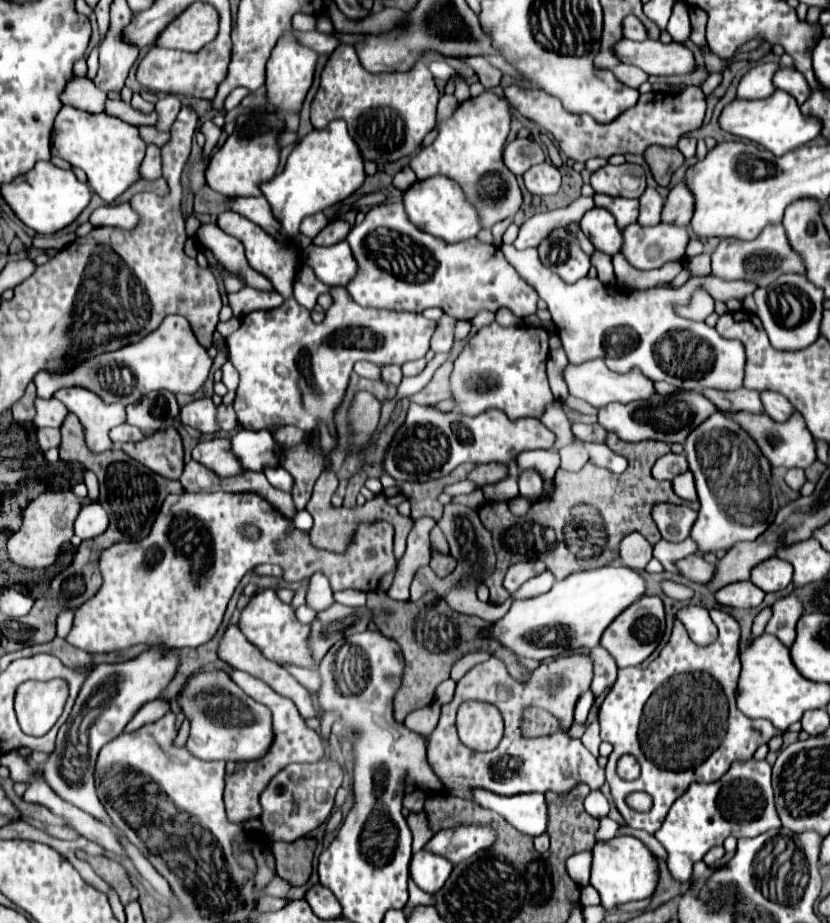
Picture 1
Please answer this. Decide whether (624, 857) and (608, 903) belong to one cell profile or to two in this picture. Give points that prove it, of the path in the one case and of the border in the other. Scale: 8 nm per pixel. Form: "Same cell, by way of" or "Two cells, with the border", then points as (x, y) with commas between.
Same cell, by way of (614, 879)

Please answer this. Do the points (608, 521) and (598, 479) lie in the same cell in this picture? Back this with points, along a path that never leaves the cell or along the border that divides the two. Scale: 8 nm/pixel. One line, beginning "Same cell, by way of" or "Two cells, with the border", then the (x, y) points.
Same cell, by way of (602, 500)

